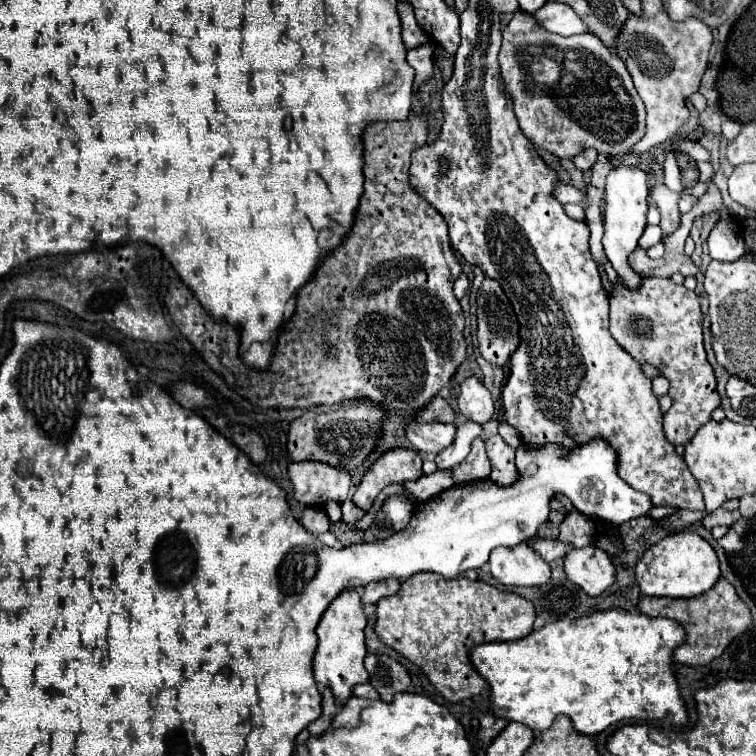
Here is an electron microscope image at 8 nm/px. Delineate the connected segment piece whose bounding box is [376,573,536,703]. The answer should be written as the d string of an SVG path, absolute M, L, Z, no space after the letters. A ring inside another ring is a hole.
M418 573L408 581L404 581L396 595L384 597L378 603L376 635L386 645L390 645L406 659L410 659L414 665L418 665L432 681L432 685L444 695L444 699L448 699L450 703L460 703L484 691L490 691L488 681L474 669L470 661L470 651L476 645L494 639L522 639L532 633L534 619L536 619L534 605L520 595L500 591L484 581L470 581L468 577L444 579L442 575L436 573Z

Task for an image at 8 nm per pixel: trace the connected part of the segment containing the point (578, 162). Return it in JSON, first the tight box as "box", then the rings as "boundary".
{"box":[572,149,598,171],"boundary":[[[586,149],[586,153],[580,153],[572,163],[582,171],[590,171],[596,159],[598,159],[598,153],[594,153],[594,149]]]}

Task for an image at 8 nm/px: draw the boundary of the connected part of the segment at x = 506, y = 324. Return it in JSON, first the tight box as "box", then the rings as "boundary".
{"box":[478,279,520,367],"boundary":[[[484,279],[480,291],[478,291],[478,343],[480,343],[480,353],[482,357],[498,367],[504,367],[512,353],[518,349],[520,345],[520,323],[514,315],[514,309],[508,301],[508,297],[504,295],[502,287],[498,285],[498,281],[494,279]]]}

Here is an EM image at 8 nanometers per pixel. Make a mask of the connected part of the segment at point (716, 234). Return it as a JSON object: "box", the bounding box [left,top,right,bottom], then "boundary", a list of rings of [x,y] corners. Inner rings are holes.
{"box":[708,221,744,261],"boundary":[[[718,221],[708,237],[710,257],[716,261],[734,261],[744,255],[744,239],[734,221]]]}

